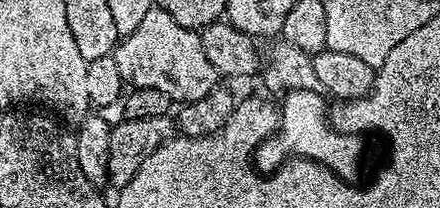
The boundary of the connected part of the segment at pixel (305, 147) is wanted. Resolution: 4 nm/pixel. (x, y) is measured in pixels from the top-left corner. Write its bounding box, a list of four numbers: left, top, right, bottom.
[252,89,364,184]

